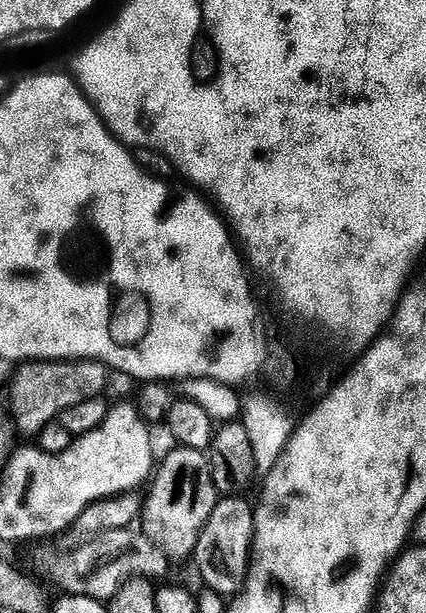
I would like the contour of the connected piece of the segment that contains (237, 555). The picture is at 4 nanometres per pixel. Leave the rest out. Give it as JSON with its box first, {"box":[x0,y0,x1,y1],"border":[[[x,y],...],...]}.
{"box":[191,495,255,595],"border":[[[238,495],[235,497],[222,496],[217,502],[217,506],[207,519],[197,542],[195,543],[193,556],[191,561],[198,565],[199,575],[203,581],[214,589],[220,595],[226,593],[232,594],[239,585],[239,574],[246,568],[247,562],[251,557],[251,544],[253,542],[253,515],[255,512],[254,506],[245,502],[244,496]]]}

